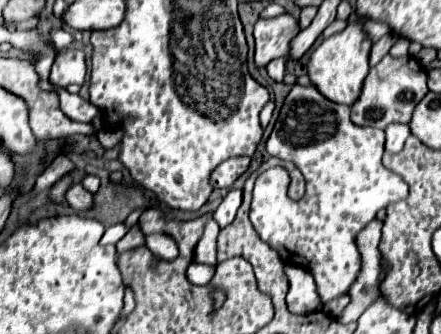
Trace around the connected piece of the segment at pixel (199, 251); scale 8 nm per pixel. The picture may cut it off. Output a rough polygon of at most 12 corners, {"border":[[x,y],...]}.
{"border":[[206,222],[194,262],[216,266],[216,222]]}

